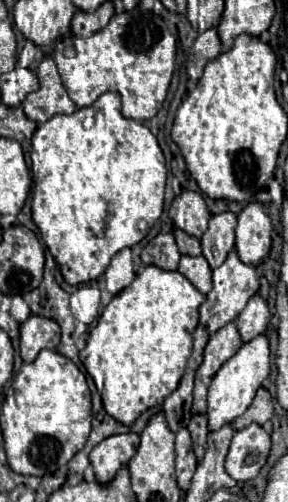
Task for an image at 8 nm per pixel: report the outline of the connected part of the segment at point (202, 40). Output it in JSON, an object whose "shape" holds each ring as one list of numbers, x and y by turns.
{"shape":[[215,28,205,30,203,34,197,36,193,48,191,48,191,56,187,60,187,72,191,76,191,80,199,80,203,74,203,68,209,60,217,58,221,54,221,40,217,36]]}

